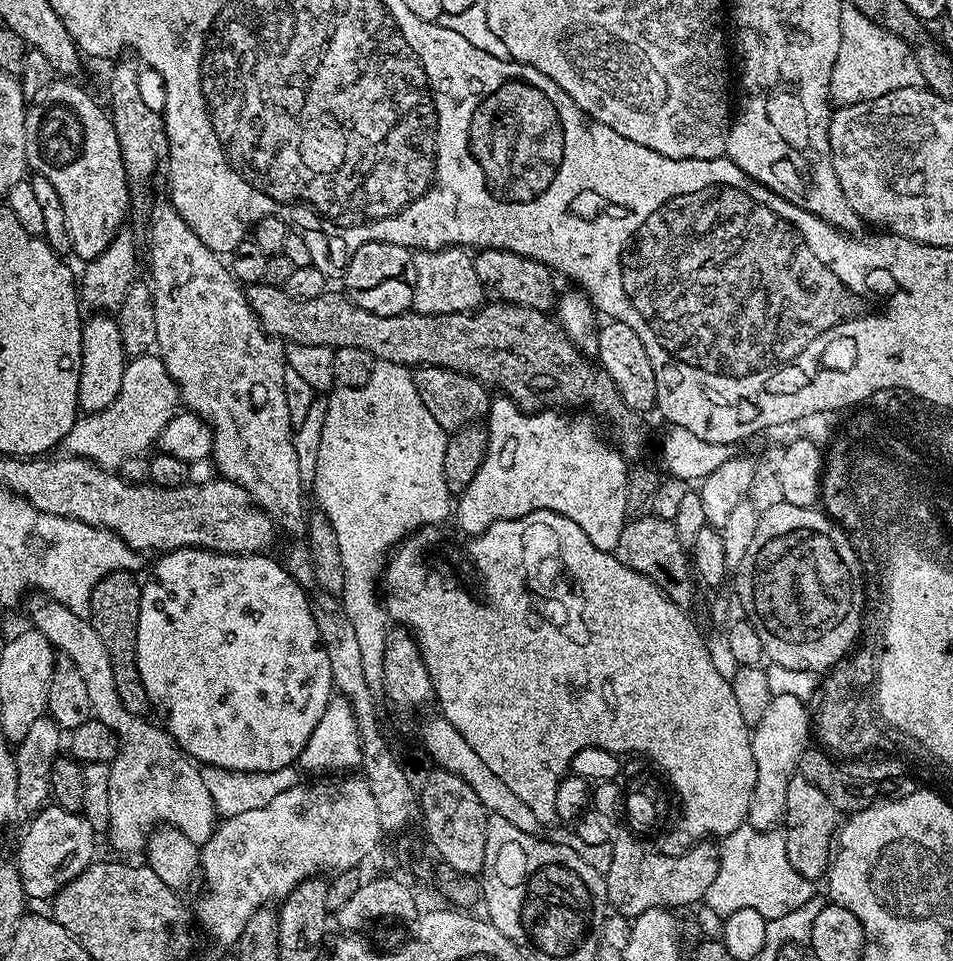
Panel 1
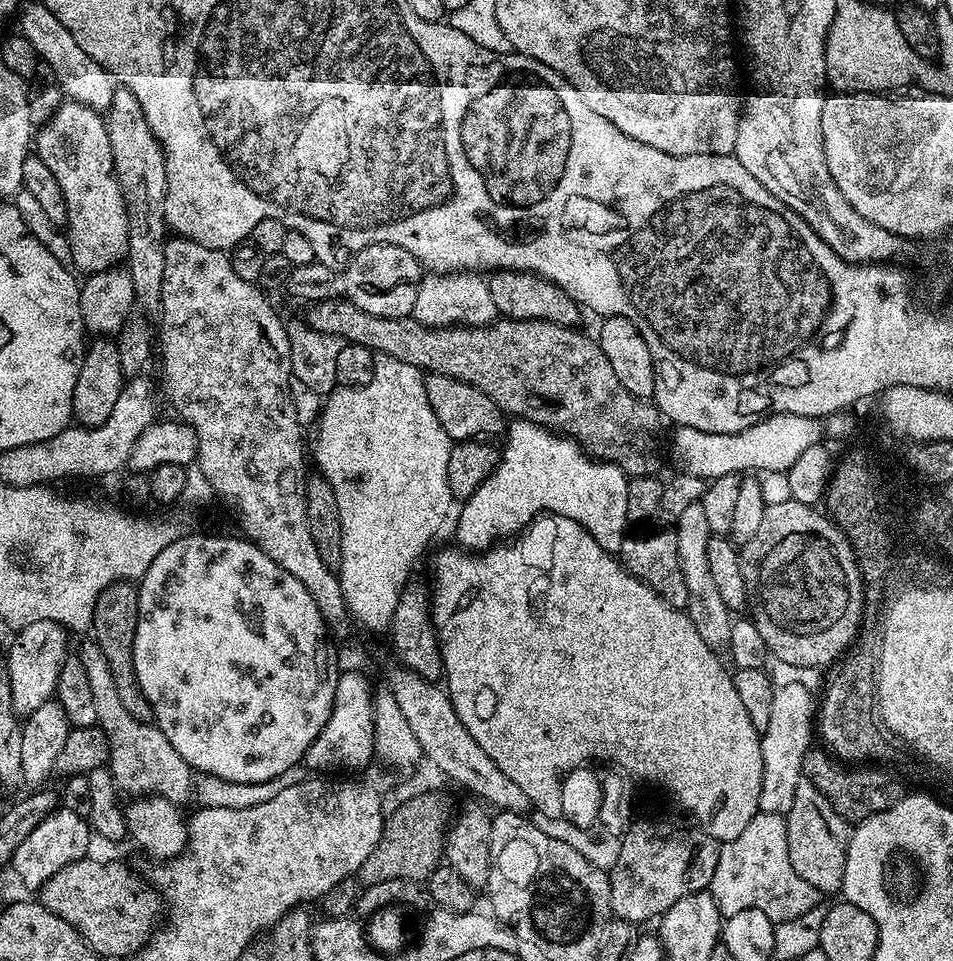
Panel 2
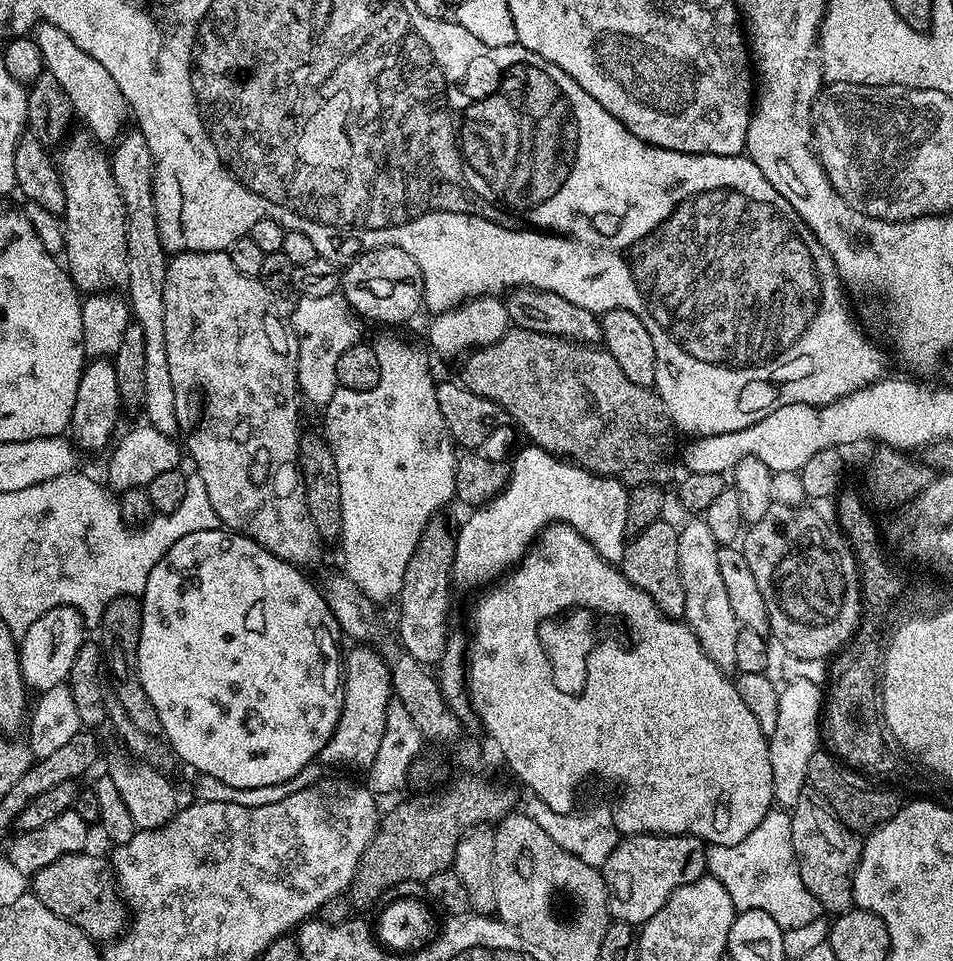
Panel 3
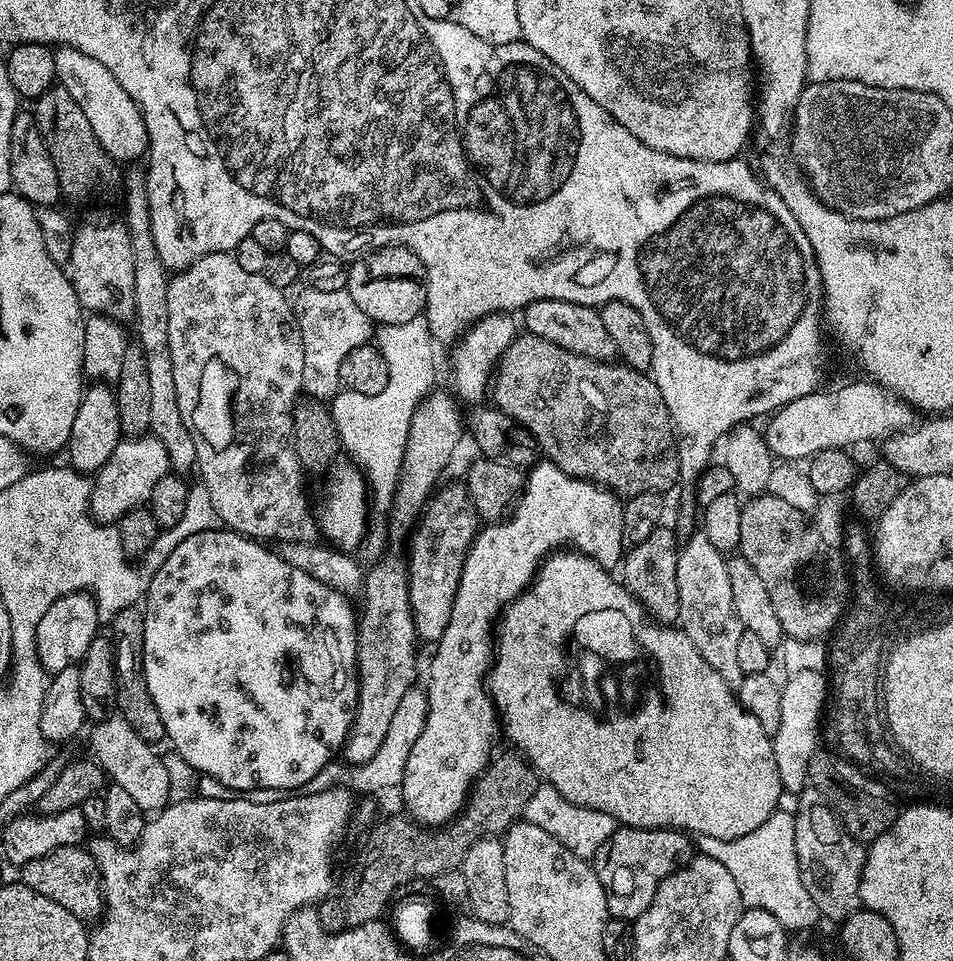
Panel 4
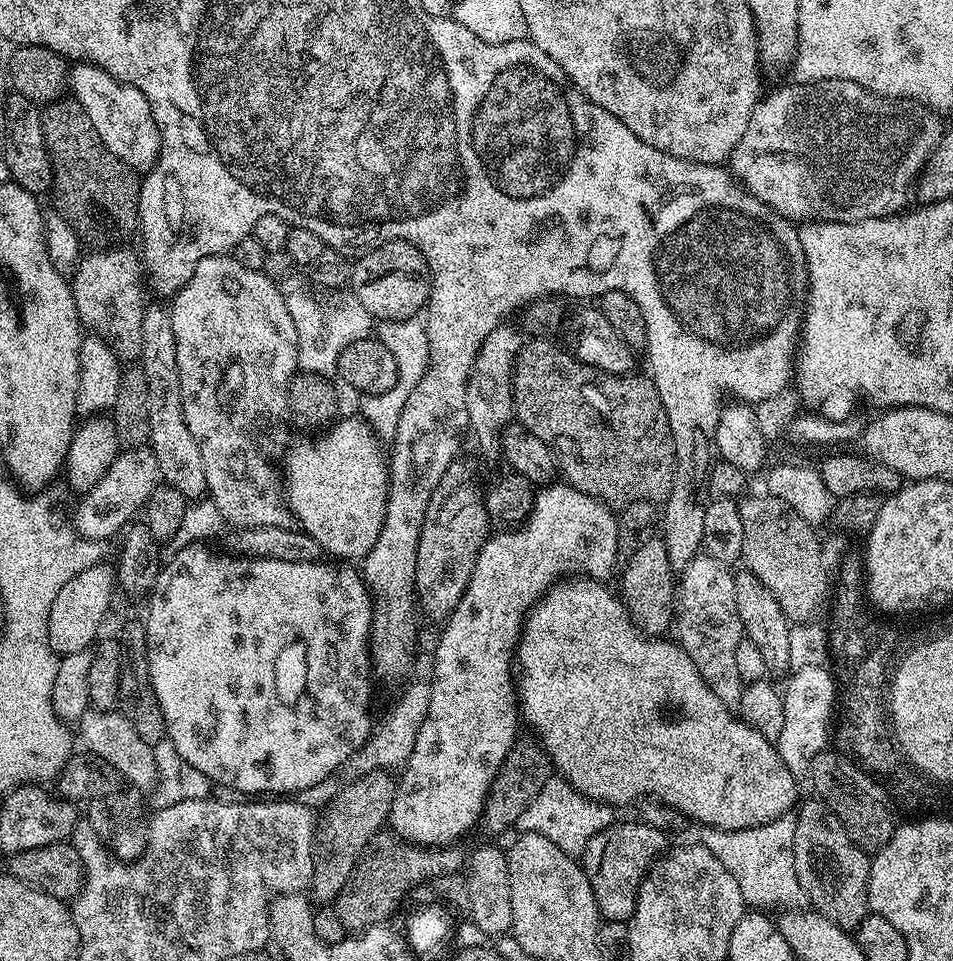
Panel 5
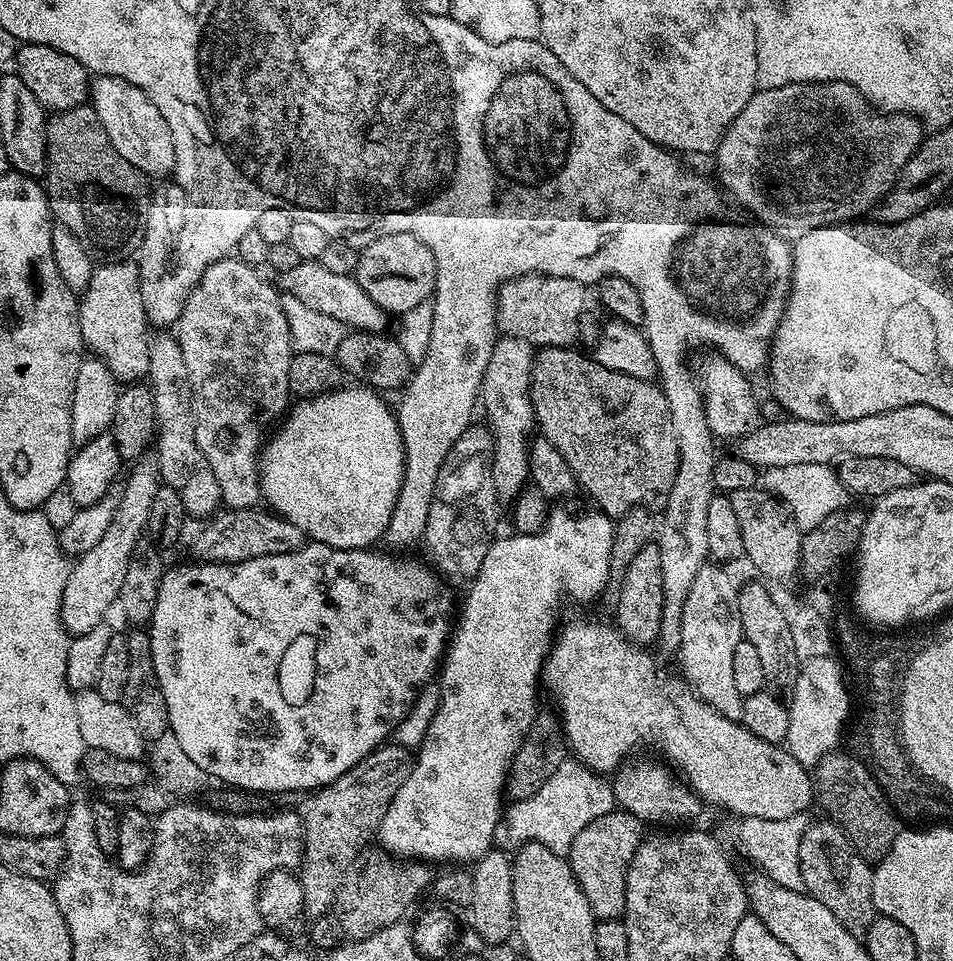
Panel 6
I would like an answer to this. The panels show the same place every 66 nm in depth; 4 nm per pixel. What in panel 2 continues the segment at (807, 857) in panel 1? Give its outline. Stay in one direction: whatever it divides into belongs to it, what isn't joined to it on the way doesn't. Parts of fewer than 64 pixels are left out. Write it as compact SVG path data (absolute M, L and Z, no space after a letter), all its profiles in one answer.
M801 779L798 790L794 790L794 803L786 817L786 841L789 847L790 863L799 878L816 887L821 894L840 892L842 874L846 870L846 850L850 835L849 821L843 820L822 798L822 794L809 780Z

